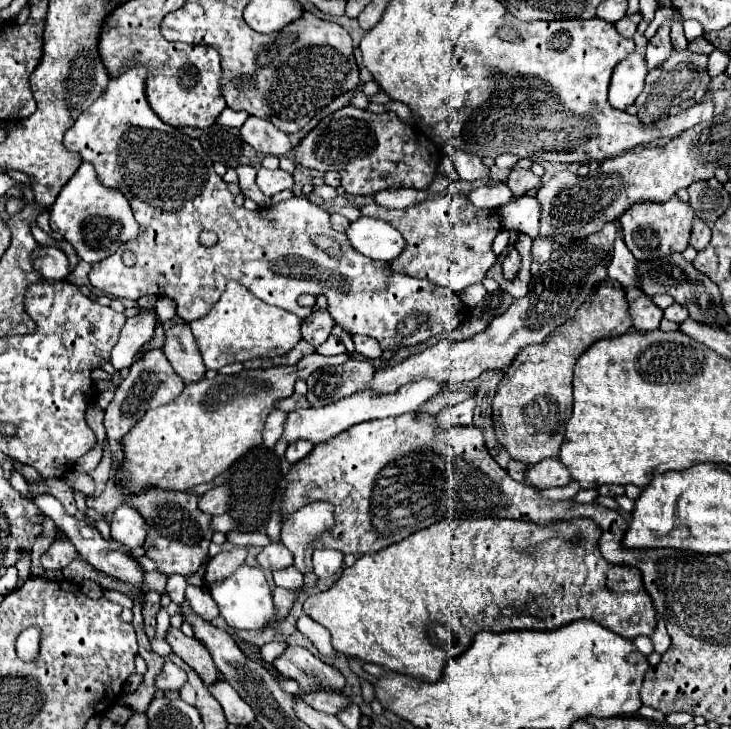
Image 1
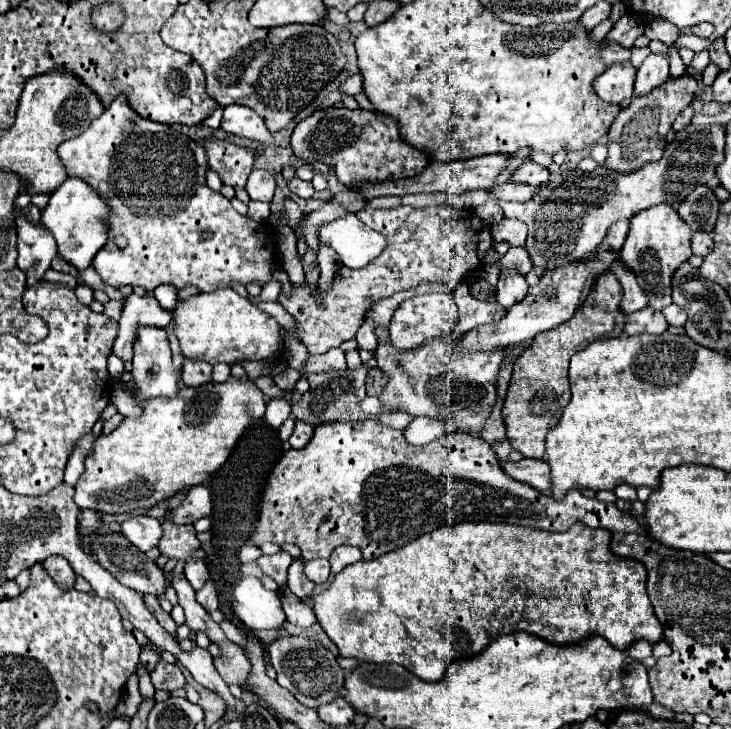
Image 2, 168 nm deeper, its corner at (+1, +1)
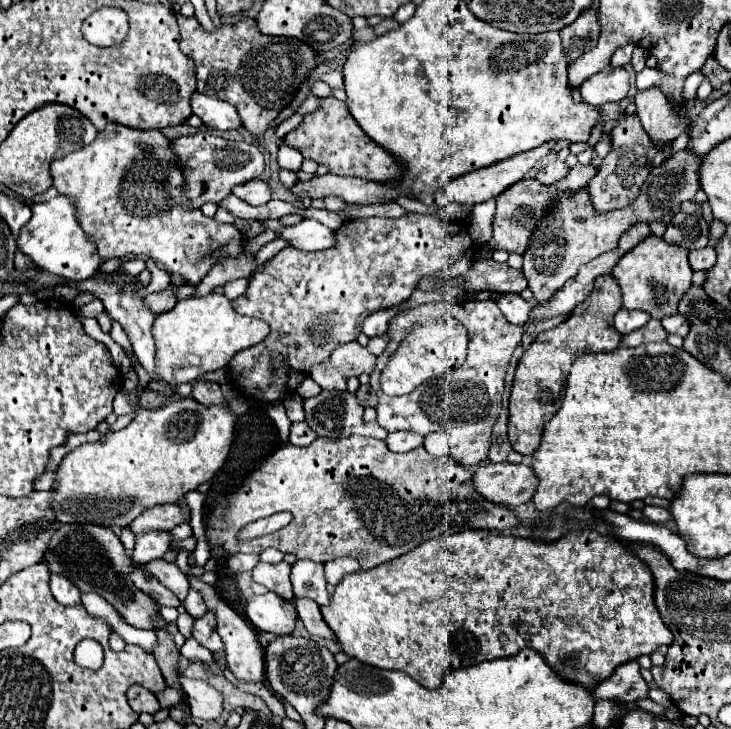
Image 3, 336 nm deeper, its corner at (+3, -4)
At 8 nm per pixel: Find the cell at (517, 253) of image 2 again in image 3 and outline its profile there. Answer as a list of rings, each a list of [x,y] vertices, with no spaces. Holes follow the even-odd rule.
[[[406,213],[404,217],[398,219],[384,219],[384,217],[370,217],[370,219],[352,219],[344,221],[338,229],[338,247],[328,249],[328,251],[316,251],[308,253],[296,247],[286,247],[278,255],[274,255],[262,271],[254,271],[250,275],[250,285],[248,291],[232,301],[234,309],[240,315],[250,315],[250,317],[260,317],[268,321],[270,333],[266,341],[258,343],[256,347],[250,347],[248,351],[240,351],[232,363],[228,365],[230,371],[234,369],[236,373],[230,373],[230,385],[240,393],[252,395],[262,401],[278,401],[284,395],[292,393],[298,383],[296,375],[308,375],[310,367],[328,359],[328,355],[350,341],[356,341],[360,335],[362,321],[386,307],[394,307],[404,303],[412,295],[412,291],[418,289],[430,289],[430,287],[440,287],[444,289],[450,281],[448,271],[450,269],[452,277],[462,275],[466,279],[466,291],[496,291],[496,293],[520,293],[526,289],[526,279],[520,269],[510,267],[508,263],[496,263],[494,259],[480,259],[474,261],[474,241],[470,239],[468,231],[456,223],[448,221],[444,223],[436,215],[420,215],[420,213]]]

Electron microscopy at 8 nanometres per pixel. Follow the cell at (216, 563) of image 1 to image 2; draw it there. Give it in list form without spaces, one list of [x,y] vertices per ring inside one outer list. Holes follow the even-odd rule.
[[[208,580],[208,582],[204,584],[204,588],[196,592],[196,600],[204,606],[206,612],[218,610],[220,606],[218,606],[218,590],[216,590],[216,584],[214,584],[212,580]]]

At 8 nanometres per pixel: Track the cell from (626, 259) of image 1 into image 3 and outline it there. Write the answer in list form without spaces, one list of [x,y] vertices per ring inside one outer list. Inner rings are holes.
[[[622,307],[614,317],[614,327],[616,331],[620,331],[620,335],[626,335],[636,327],[642,327],[644,323],[648,323],[648,319],[650,315],[646,311],[628,311]]]

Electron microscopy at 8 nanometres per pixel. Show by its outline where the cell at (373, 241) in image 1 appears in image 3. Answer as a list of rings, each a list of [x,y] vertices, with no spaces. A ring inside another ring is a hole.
[[[302,219],[292,227],[282,227],[280,221],[270,221],[268,229],[282,233],[282,237],[288,239],[292,247],[296,245],[304,251],[324,251],[336,247],[336,233],[316,219]]]

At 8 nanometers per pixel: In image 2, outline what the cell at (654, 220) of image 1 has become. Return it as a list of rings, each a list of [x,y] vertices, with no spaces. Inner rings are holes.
[[[658,204],[658,206],[652,206],[650,210],[642,210],[640,214],[636,214],[630,220],[630,232],[628,232],[628,238],[626,238],[626,242],[620,250],[620,260],[636,274],[636,280],[638,280],[640,288],[648,296],[648,306],[650,308],[664,310],[666,306],[672,304],[672,276],[678,270],[678,266],[682,266],[692,256],[690,238],[692,238],[690,226],[686,226],[686,222],[682,222],[682,218],[676,214],[676,210],[668,204]]]

